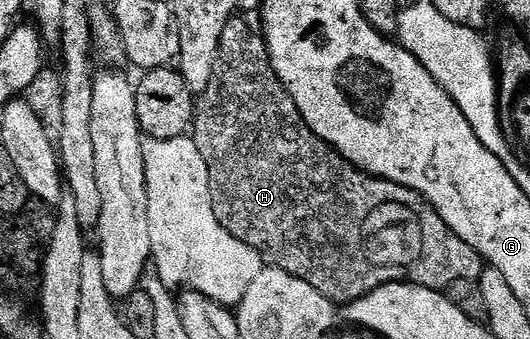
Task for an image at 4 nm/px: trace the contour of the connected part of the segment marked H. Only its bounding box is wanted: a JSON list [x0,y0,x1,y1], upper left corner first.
[192,19,484,307]

